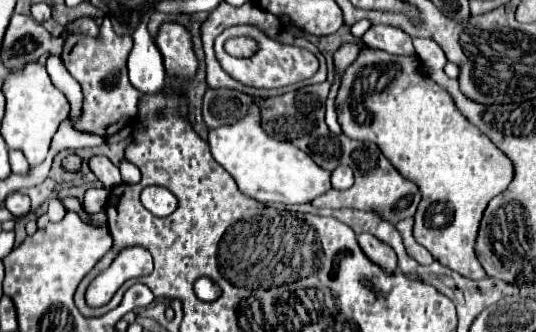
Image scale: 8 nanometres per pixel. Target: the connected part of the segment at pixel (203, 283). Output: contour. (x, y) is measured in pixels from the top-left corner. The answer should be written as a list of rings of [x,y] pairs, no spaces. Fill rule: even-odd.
[[[199,278],[199,280],[195,282],[195,294],[197,294],[201,300],[211,302],[211,300],[215,300],[215,298],[221,294],[221,290],[219,290],[219,286],[217,286],[215,282],[211,282],[209,278]]]

